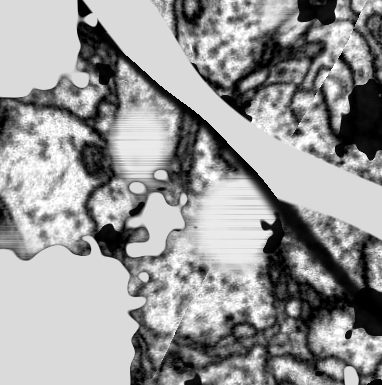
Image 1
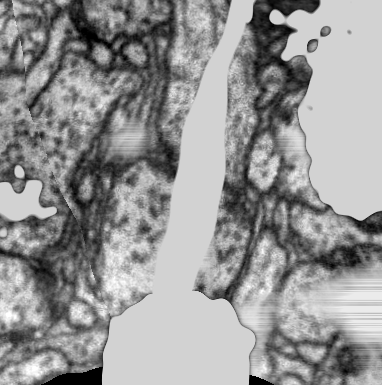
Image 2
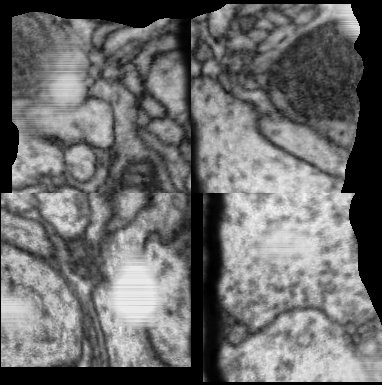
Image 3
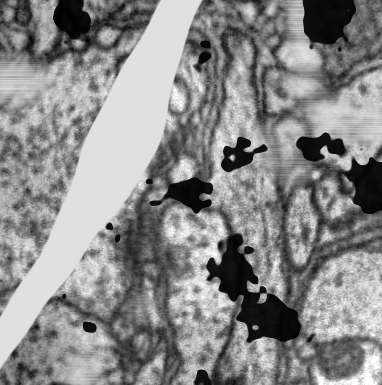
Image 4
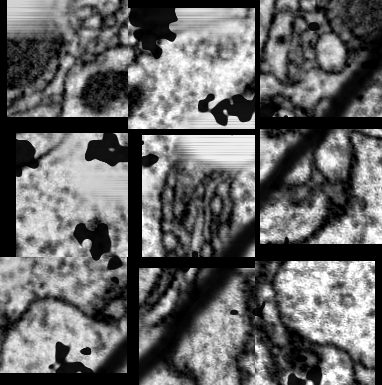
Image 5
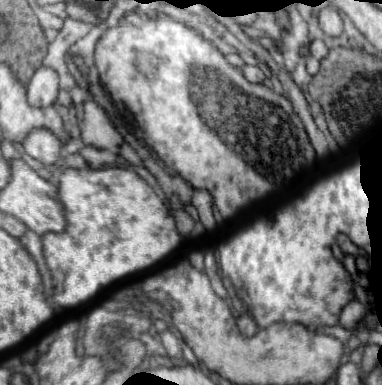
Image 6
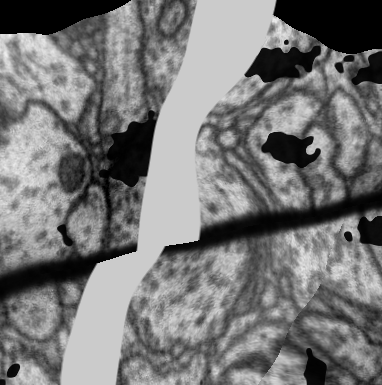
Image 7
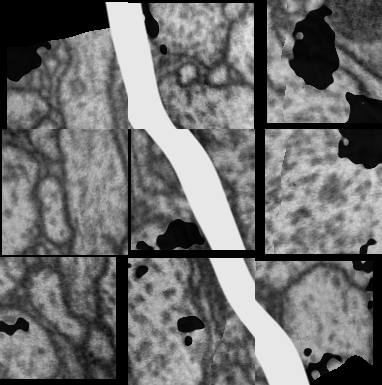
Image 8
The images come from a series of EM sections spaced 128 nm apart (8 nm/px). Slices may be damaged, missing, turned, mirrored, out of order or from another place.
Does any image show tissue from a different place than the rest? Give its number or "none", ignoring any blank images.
none

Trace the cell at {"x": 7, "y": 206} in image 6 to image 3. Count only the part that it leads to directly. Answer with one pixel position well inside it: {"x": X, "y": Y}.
{"x": 63, "y": 195}

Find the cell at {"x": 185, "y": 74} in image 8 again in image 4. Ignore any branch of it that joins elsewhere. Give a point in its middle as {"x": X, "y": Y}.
{"x": 106, "y": 37}

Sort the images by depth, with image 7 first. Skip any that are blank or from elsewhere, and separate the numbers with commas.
7, 1, 2, 8, 4, 3, 5, 6

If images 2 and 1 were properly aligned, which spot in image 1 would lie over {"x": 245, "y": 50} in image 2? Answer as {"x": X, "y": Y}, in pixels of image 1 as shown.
{"x": 121, "y": 92}

